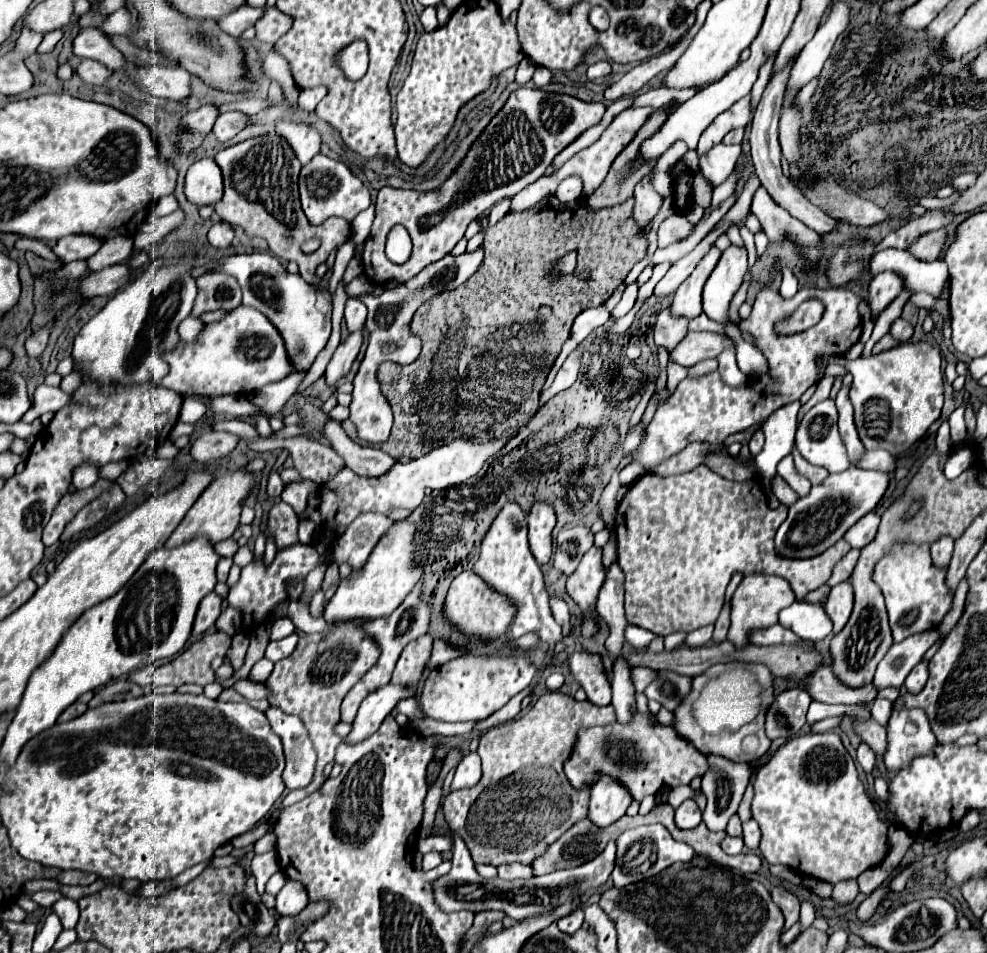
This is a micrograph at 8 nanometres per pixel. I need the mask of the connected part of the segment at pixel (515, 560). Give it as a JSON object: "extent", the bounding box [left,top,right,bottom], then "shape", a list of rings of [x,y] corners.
{"extent":[474,503,562,647],"shape":[[[506,503],[482,539],[480,557],[474,563],[474,571],[492,589],[510,597],[516,603],[518,611],[508,629],[514,639],[518,639],[520,635],[526,635],[528,631],[538,631],[540,639],[544,643],[548,643],[550,647],[554,647],[558,641],[562,641],[560,639],[562,633],[560,633],[560,625],[552,617],[552,611],[548,605],[548,593],[544,589],[544,577],[542,577],[540,565],[536,563],[534,555],[530,553],[526,533],[528,533],[526,513],[516,503]]]}

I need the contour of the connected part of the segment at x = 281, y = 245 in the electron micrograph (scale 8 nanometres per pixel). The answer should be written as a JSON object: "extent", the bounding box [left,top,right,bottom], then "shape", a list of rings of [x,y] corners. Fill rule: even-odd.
{"extent":[214,131,350,287],"shape":[[[272,131],[222,149],[214,161],[224,177],[224,197],[214,207],[218,217],[230,225],[242,225],[250,237],[266,239],[276,257],[298,263],[302,279],[318,287],[320,277],[316,277],[316,267],[328,259],[336,245],[350,237],[350,223],[346,227],[346,221],[340,217],[332,217],[318,227],[308,223],[298,197],[298,175],[302,165],[292,147],[288,147],[288,141]],[[314,237],[322,241],[320,249],[312,255],[302,255],[300,245]]]}

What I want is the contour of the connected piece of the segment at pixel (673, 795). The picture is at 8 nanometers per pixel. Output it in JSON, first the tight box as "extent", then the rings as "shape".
{"extent":[667,785,704,809],"shape":[[[689,785],[672,789],[668,796],[667,803],[669,803],[674,809],[677,809],[679,805],[687,799],[693,799],[698,803],[700,809],[704,809],[704,795],[702,795],[702,793],[693,793]]]}

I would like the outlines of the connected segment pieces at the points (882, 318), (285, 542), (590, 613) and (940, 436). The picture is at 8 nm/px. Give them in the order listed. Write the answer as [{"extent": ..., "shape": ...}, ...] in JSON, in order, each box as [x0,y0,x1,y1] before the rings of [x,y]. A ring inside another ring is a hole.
[{"extent":[862,289,912,357],"shape":[[[904,289],[904,291],[898,295],[898,299],[896,299],[894,303],[890,303],[890,305],[888,305],[888,307],[886,307],[886,309],[884,309],[880,315],[878,315],[871,337],[866,342],[866,349],[864,349],[862,357],[866,357],[866,355],[872,355],[874,343],[877,343],[884,335],[889,332],[893,322],[898,319],[898,317],[900,317],[904,303],[906,303],[910,297],[912,297],[912,291]],[[882,331],[884,331],[884,333],[882,333]]]},{"extent":[264,501,298,551],"shape":[[[280,501],[270,509],[264,535],[266,539],[272,537],[276,541],[278,551],[292,547],[292,543],[298,543],[298,517],[288,503]]]},{"extent":[566,547,604,637],"shape":[[[592,547],[580,561],[578,569],[566,579],[566,593],[574,603],[586,613],[582,623],[582,635],[592,637],[598,631],[598,623],[592,619],[596,615],[596,595],[604,581],[602,549]]]},{"extent":[936,422,952,455],"shape":[[[943,422],[936,433],[936,447],[938,447],[938,453],[948,455],[952,451],[952,441],[950,441],[950,428],[948,422]]]}]

